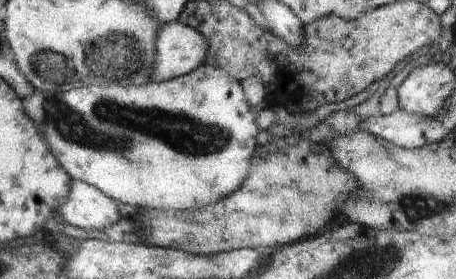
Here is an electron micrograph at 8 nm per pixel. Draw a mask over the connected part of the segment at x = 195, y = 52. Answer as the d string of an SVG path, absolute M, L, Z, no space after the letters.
M179 21L161 28L155 43L152 82L163 82L194 71L207 61L208 40L197 29Z

